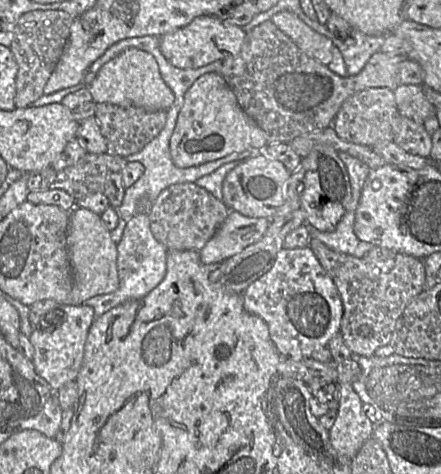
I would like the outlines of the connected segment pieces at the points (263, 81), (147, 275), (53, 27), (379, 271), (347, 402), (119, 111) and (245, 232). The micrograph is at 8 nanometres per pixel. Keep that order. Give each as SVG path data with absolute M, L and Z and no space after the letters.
M267 20L245 36L240 53L223 62L219 74L235 94L238 104L266 133L268 144L290 143L296 137L332 126L342 104L350 96L370 88L395 90L399 83L399 69L406 56L377 52L371 56L364 68L353 76L339 76L327 65L303 53L285 33Z
M138 213L127 221L117 243L117 251L119 287L111 293L94 296L85 302L94 309L96 317L127 301L146 296L166 275L168 249L154 237L146 213Z
M35 10L19 18L9 47L18 65L14 100L16 108L32 106L44 95L44 87L67 46L74 20L72 15L59 10Z
M316 238L308 245L333 280L343 304L340 331L352 356L369 357L377 348L389 344L396 322L405 307L424 290L422 259L374 246L361 258L325 246Z
M341 383L337 415L329 429L329 439L336 452L341 456L353 458L364 442L372 437L374 426L375 424L363 412L363 403L353 390L352 383Z
M108 102L96 103L94 117L107 143L107 153L128 157L140 152L165 127L167 114L163 110L146 110L136 106L119 106Z
M231 210L213 237L199 251L204 264L221 263L262 238L270 218L247 217Z

